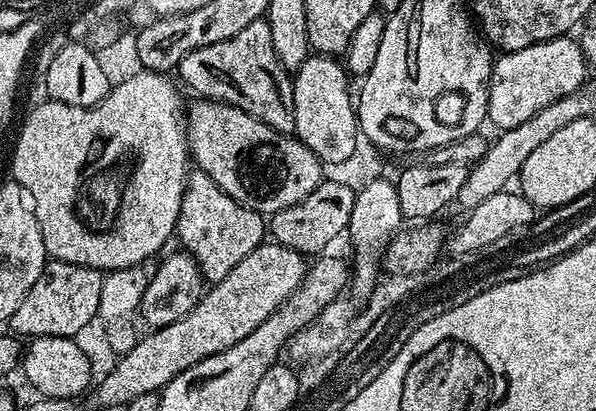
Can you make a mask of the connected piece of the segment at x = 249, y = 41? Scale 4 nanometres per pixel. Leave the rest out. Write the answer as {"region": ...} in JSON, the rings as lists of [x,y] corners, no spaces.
{"region":[[[264,18],[255,20],[231,39],[191,51],[180,60],[177,75],[182,84],[187,83],[206,100],[237,106],[282,136],[296,132],[292,78],[275,55],[270,25]]]}

